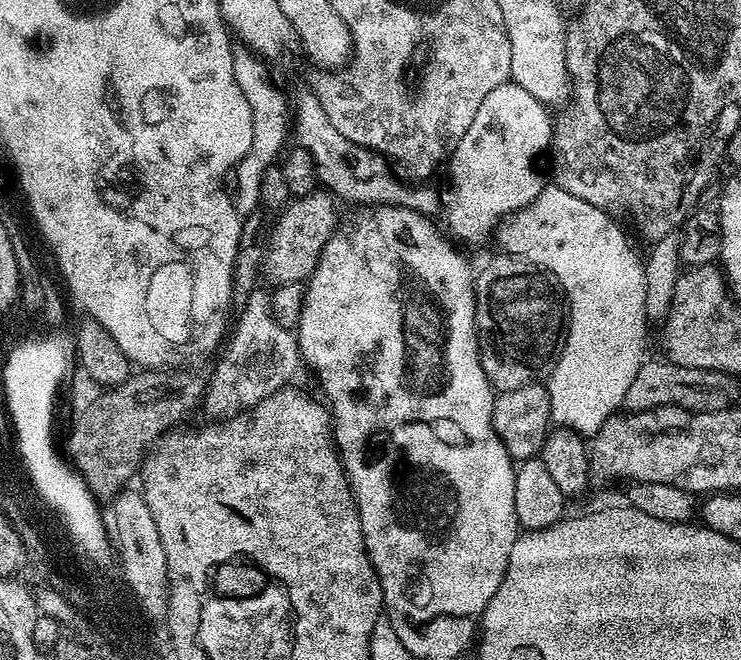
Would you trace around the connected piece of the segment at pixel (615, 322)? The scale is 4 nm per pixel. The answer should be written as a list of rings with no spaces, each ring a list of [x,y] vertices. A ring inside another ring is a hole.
[[[549,183],[534,202],[513,212],[494,233],[494,244],[496,240],[500,250],[547,270],[566,297],[566,335],[546,387],[550,394],[552,424],[570,428],[585,438],[596,436],[604,423],[621,411],[626,390],[630,390],[630,382],[634,382],[634,374],[638,374],[645,355],[644,339],[650,329],[646,314],[645,261],[612,220],[615,219],[598,206],[590,206],[590,202],[566,194],[557,184]]]

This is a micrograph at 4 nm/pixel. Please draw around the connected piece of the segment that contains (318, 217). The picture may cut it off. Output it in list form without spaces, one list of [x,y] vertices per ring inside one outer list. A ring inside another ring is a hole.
[[[317,190],[309,196],[293,199],[279,213],[276,225],[271,225],[266,236],[266,251],[262,261],[262,272],[269,276],[273,285],[299,284],[307,281],[316,269],[320,256],[329,238],[332,237],[336,220],[336,204],[331,192]]]

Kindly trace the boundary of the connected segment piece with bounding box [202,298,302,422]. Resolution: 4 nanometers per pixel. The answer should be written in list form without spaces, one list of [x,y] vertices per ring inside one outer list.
[[[256,298],[249,299],[241,312],[244,313],[237,320],[235,317],[234,327],[219,353],[220,361],[212,376],[210,372],[202,397],[202,409],[212,422],[226,420],[245,408],[253,408],[279,388],[291,385],[292,375],[302,368],[300,347],[293,329],[281,326],[265,301],[263,304]]]

